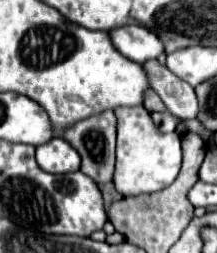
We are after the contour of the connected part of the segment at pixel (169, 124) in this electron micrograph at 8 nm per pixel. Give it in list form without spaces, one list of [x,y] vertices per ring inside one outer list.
[[[155,112],[155,114],[151,114],[151,118],[153,118],[153,122],[155,122],[155,126],[157,126],[159,132],[167,134],[167,132],[173,132],[175,130],[177,118],[171,112],[163,112],[163,114],[157,114]]]

